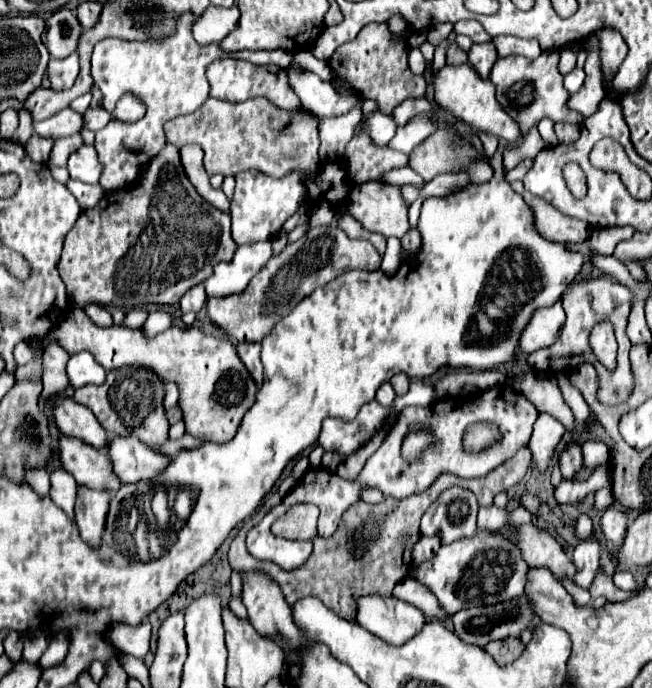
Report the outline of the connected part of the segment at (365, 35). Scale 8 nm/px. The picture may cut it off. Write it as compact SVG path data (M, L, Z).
M370 23L361 29L354 41L338 47L328 59L328 65L334 77L346 81L354 93L376 101L380 113L390 115L398 103L408 97L424 97L426 91L424 77L416 77L408 67L408 49L408 43L396 39L386 23Z

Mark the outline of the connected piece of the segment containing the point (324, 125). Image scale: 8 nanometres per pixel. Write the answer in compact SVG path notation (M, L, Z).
M360 107L352 109L348 115L342 117L316 117L320 123L320 159L326 161L340 161L348 141L352 139L354 127L360 121L362 111Z

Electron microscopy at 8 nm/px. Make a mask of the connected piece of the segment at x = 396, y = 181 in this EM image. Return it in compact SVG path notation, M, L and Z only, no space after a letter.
M409 166L386 172L383 178L390 185L412 184L422 188L425 184L425 181Z

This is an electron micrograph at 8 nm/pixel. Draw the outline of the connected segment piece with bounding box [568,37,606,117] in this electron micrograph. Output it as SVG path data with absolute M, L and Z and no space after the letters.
M590 37L588 45L590 45L590 51L588 51L588 59L584 65L584 71L586 71L584 87L576 95L570 95L570 99L568 99L568 107L580 111L584 117L594 113L594 109L598 107L598 103L606 95L604 87L602 87L602 77L600 77L602 69L600 69L600 55L598 55L596 37Z

